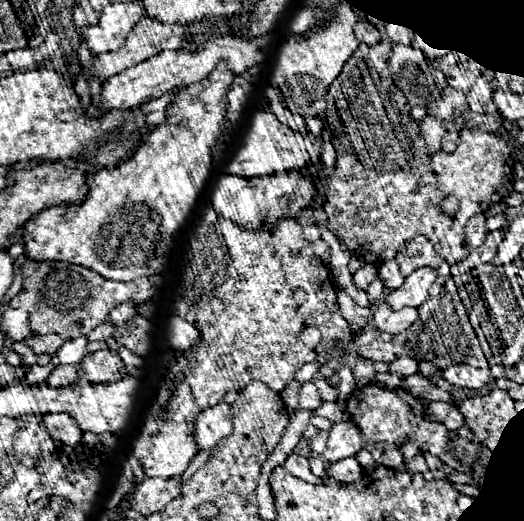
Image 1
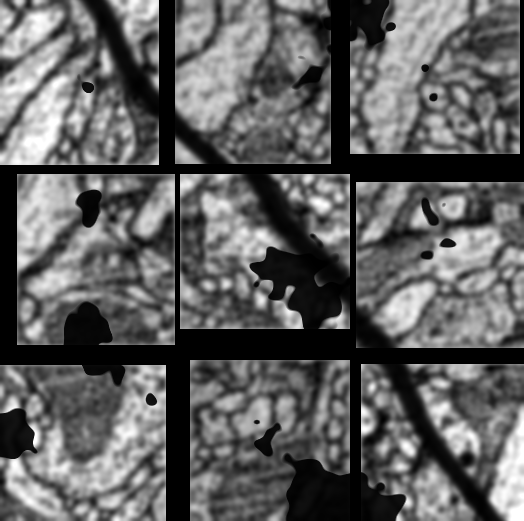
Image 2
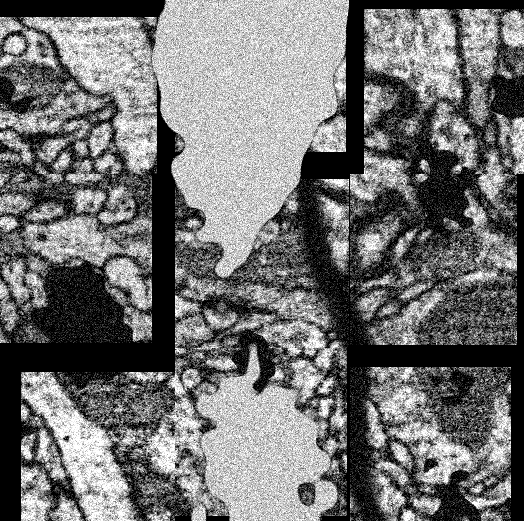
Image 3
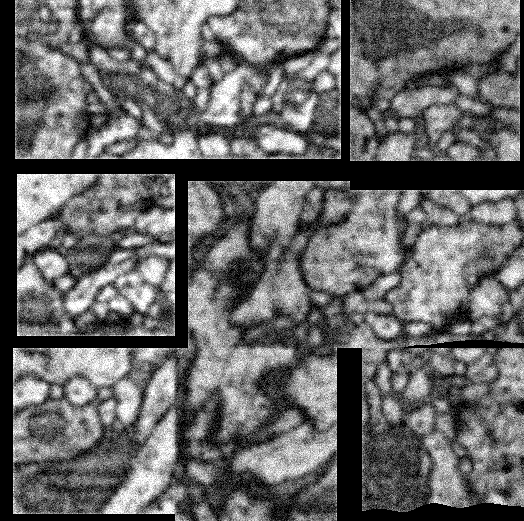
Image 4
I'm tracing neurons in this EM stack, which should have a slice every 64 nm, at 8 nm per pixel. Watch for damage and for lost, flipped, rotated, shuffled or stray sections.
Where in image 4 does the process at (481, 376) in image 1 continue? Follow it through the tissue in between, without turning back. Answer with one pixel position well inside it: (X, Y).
(517, 269)

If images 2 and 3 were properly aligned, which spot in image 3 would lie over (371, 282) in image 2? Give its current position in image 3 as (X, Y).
(187, 267)

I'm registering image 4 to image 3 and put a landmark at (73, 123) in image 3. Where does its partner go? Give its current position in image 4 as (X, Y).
(239, 46)

